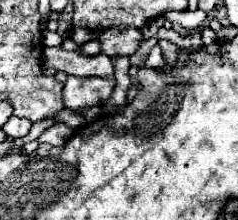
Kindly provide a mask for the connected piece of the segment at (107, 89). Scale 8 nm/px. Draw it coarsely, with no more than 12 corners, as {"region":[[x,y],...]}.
{"region":[[68,76],[66,108],[84,110],[110,98],[114,80]]}

